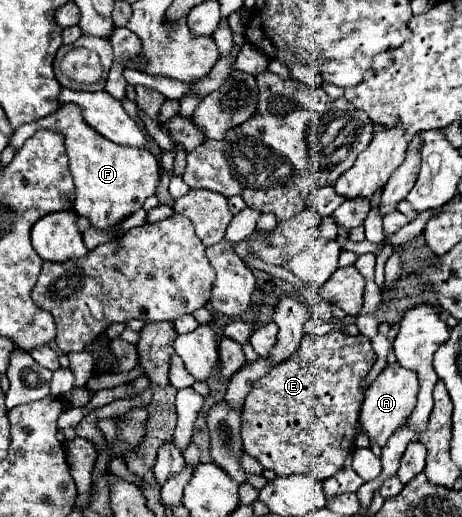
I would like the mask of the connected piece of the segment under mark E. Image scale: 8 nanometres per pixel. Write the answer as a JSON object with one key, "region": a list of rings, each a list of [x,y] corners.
{"region":[[[341,331],[317,337],[305,334],[297,353],[261,377],[247,395],[241,423],[245,451],[265,469],[271,469],[281,477],[307,473],[325,481],[325,477],[337,473],[343,467],[347,453],[355,447],[355,423],[363,403],[361,383],[373,367],[373,357],[375,353],[371,349],[371,341],[365,335],[347,337]]]}

